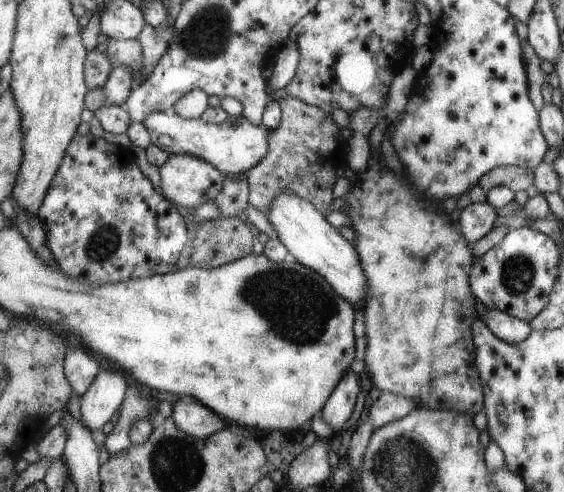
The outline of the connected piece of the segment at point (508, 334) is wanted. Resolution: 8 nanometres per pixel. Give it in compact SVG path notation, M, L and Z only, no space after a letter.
M485 308L486 325L499 340L507 344L517 344L530 335L532 328L528 322L509 316L501 311Z

